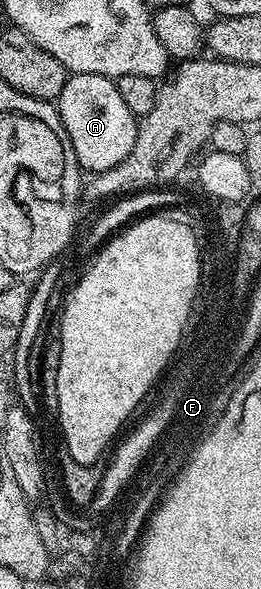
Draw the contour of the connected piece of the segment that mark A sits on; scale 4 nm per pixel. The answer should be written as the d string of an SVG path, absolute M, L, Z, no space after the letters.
M81 72L69 75L60 91L58 107L62 126L66 126L66 134L70 134L74 146L76 163L85 173L110 170L134 150L138 118L126 107L122 94L118 94L113 77Z

